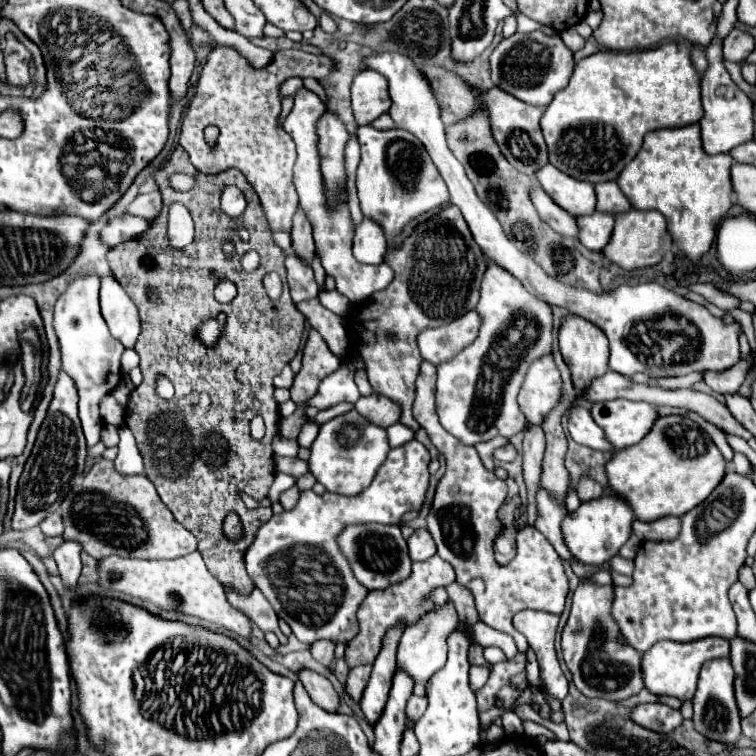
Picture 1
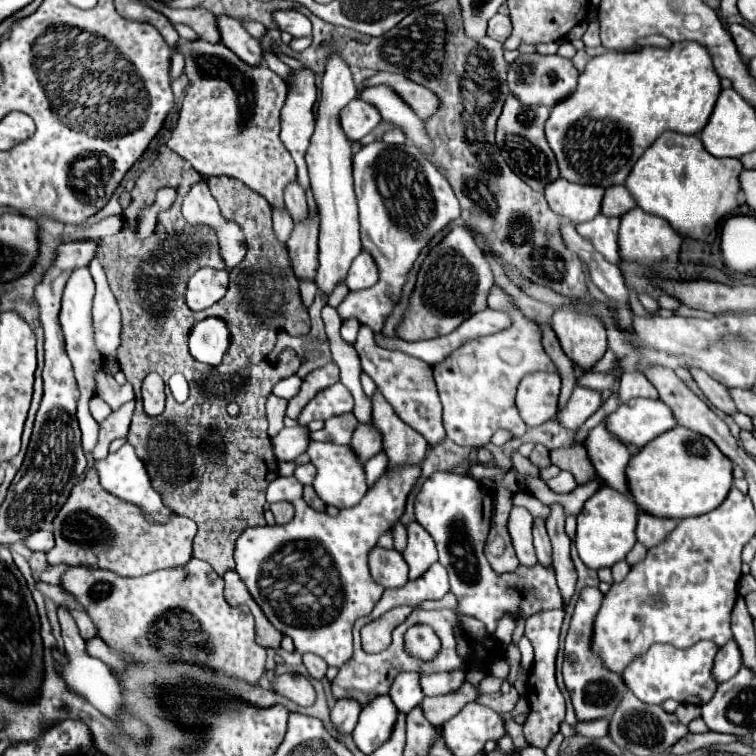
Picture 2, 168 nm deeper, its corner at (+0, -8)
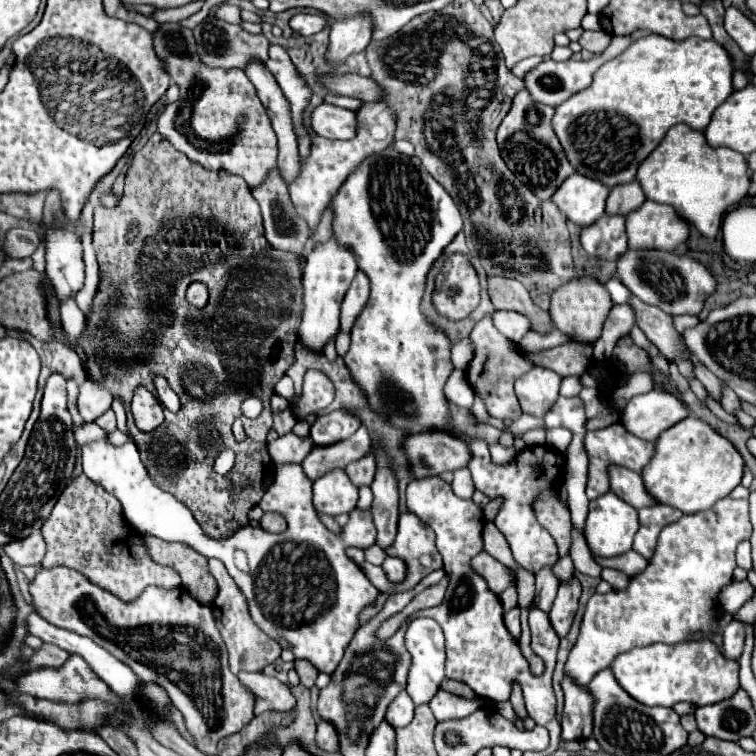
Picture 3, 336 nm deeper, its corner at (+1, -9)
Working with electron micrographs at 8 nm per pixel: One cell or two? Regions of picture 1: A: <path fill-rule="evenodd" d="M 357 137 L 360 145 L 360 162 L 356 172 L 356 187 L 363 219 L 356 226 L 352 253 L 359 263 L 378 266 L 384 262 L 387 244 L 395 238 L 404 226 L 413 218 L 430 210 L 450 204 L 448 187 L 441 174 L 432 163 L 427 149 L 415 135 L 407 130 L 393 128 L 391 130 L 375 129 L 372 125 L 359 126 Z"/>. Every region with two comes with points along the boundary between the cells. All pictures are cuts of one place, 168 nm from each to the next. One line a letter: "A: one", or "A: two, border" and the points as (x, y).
A: two, border (364, 217), (369, 216), (377, 222), (382, 227), (388, 241)

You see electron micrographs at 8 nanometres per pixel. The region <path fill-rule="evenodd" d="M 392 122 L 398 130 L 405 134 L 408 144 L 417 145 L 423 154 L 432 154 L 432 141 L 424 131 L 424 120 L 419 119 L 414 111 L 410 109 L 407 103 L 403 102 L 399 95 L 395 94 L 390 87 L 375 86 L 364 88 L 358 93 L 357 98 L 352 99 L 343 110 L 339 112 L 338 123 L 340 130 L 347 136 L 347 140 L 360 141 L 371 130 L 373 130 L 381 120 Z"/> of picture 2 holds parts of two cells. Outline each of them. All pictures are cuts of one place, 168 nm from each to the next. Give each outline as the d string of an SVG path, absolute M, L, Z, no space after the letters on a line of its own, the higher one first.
M390 87L364 88L356 99L369 103L384 121L395 124L397 129L405 134L408 144L417 145L423 154L432 154L432 141L424 131L424 120L419 119Z
M355 98L339 112L338 123L350 142L362 140L381 120L375 107Z

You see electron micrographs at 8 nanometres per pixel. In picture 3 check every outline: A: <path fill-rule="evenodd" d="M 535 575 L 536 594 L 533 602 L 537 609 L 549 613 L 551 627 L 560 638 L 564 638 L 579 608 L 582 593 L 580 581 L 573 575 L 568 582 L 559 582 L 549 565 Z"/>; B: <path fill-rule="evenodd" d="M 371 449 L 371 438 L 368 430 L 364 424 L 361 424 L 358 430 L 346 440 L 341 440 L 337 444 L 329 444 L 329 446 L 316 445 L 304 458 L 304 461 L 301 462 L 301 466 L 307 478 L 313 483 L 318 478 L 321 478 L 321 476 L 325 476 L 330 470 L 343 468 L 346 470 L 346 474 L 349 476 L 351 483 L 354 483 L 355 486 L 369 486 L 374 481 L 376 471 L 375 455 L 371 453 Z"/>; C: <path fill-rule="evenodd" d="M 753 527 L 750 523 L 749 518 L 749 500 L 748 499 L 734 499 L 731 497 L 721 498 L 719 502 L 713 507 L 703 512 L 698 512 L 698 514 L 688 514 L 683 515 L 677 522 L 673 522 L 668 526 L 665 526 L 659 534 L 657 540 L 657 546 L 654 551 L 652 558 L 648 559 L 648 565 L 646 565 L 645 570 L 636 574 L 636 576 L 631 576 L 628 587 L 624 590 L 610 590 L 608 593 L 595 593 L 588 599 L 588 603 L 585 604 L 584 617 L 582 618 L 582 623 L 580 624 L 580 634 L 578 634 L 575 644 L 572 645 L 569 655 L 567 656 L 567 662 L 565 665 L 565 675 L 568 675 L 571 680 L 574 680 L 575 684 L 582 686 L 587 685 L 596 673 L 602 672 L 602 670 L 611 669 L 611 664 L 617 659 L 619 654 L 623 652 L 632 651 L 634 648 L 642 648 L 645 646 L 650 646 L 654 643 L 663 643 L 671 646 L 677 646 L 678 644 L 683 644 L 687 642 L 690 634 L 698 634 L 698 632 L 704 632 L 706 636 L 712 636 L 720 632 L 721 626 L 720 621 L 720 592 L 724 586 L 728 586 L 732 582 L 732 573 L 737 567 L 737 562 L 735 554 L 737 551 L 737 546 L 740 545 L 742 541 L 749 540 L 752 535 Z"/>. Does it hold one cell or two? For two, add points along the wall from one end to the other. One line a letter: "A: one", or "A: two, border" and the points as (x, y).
A: two, border (560, 582), (555, 597), (549, 612)
B: two, border (370, 453), (365, 453), (360, 458), (349, 463), (345, 468)
C: one

